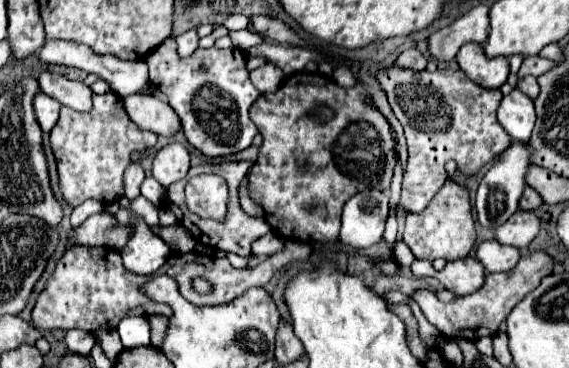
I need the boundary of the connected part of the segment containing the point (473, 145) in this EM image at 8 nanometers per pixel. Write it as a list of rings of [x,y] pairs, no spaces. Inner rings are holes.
[[[388,65],[388,67],[382,67],[382,69],[378,69],[376,73],[374,73],[374,77],[376,77],[376,81],[380,83],[380,87],[386,91],[386,95],[388,95],[388,101],[390,101],[390,105],[392,105],[392,111],[396,113],[396,117],[400,119],[400,123],[402,123],[402,127],[404,127],[404,133],[406,133],[406,143],[408,143],[408,167],[404,169],[404,183],[402,183],[402,197],[400,197],[400,205],[408,211],[408,213],[420,213],[420,211],[424,211],[424,207],[430,203],[430,199],[436,195],[436,191],[442,187],[442,183],[446,181],[446,171],[444,171],[444,165],[446,165],[446,161],[450,161],[450,159],[454,159],[456,163],[458,163],[458,169],[462,169],[464,173],[468,173],[468,175],[472,175],[472,173],[476,173],[478,169],[482,169],[488,161],[494,161],[510,143],[512,143],[512,137],[502,129],[502,125],[498,123],[498,119],[496,119],[496,109],[498,109],[498,103],[500,103],[500,99],[502,99],[502,93],[498,91],[498,89],[484,89],[484,87],[480,87],[480,85],[476,85],[474,81],[470,81],[468,77],[466,77],[466,73],[464,71],[452,71],[452,69],[436,69],[434,73],[430,73],[430,71],[406,71],[406,69],[402,69],[402,67],[394,67],[394,65]]]

